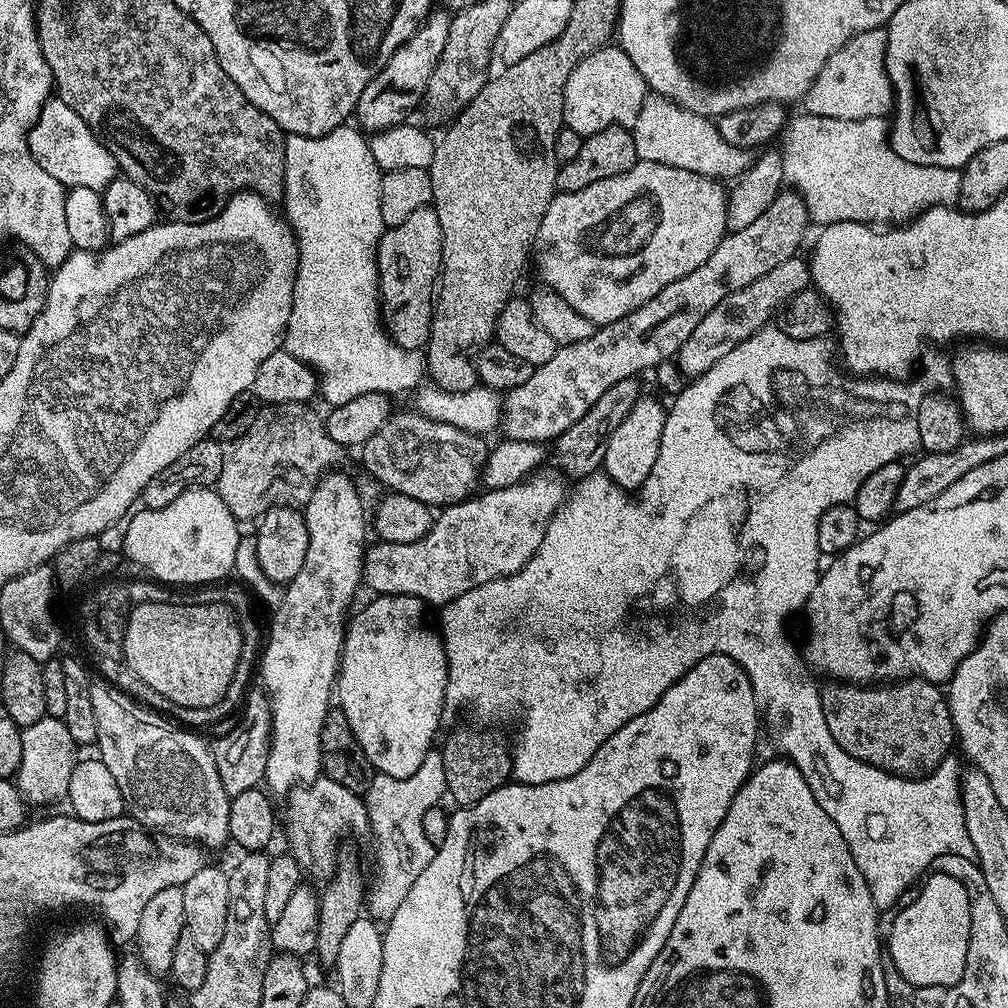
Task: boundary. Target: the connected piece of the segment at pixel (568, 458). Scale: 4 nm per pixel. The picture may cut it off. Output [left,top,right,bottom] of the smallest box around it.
[550,378,641,482]

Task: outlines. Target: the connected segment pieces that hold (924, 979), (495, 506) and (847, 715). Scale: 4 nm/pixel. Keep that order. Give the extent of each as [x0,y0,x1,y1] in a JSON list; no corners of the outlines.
[[886,870,974,986],[363,473,568,606],[820,678,957,778]]

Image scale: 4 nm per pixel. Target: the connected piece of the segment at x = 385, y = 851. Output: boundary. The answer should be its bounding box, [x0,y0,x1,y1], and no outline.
[366,775,435,922]

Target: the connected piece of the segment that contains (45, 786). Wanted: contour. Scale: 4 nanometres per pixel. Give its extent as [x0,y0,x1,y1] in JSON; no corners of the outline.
[14,715,76,804]

